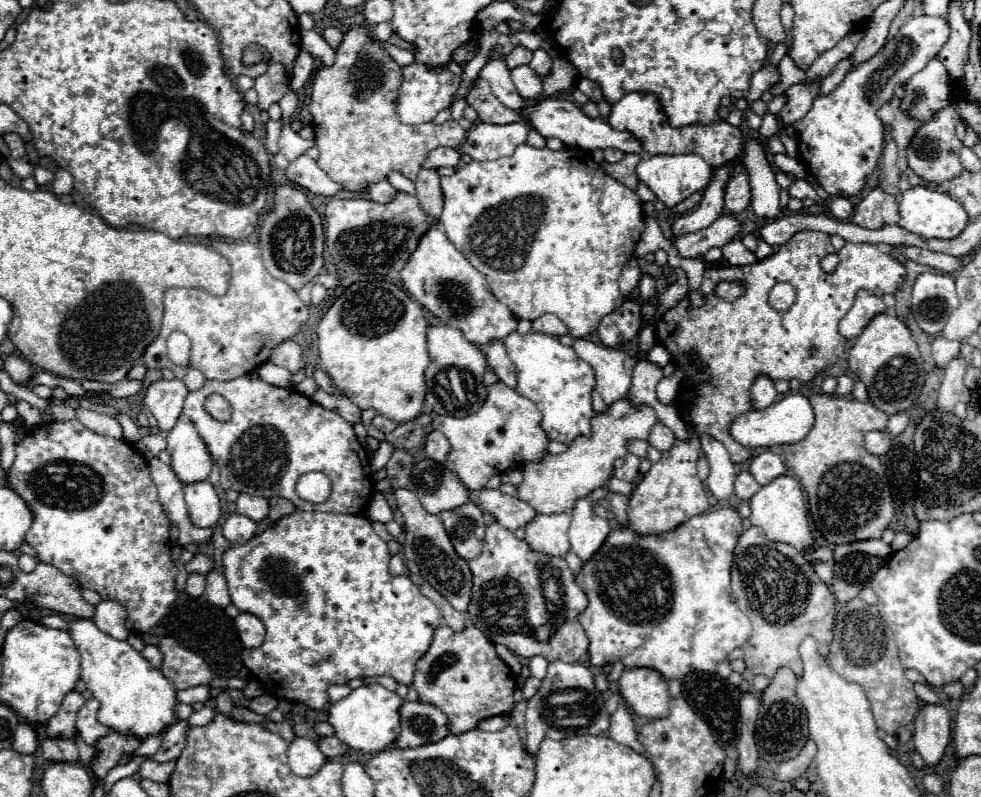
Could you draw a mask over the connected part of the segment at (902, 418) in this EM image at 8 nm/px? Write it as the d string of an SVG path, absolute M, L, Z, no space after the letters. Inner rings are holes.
M897 413L897 415L889 417L889 421L887 421L887 433L899 435L907 427L907 423L909 423L909 415L907 413Z

